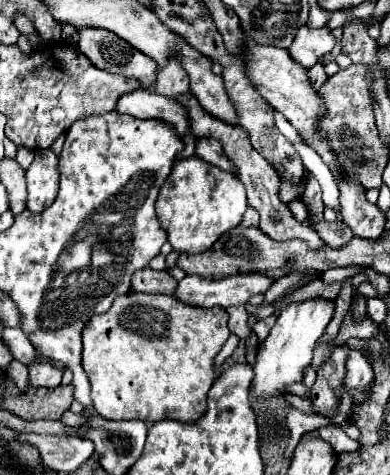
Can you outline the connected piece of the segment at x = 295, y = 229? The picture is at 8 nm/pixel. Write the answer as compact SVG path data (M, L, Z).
M184 93L184 97L174 97L180 105L186 105L188 109L188 125L190 125L190 131L196 135L196 137L212 137L212 139L218 139L226 151L226 155L234 161L234 165L238 167L238 177L240 181L246 185L246 191L248 191L248 205L254 207L258 213L260 213L260 229L264 233L268 233L268 237L276 239L276 241L288 241L288 239L302 239L310 245L310 249L322 249L326 243L308 227L308 223L302 223L298 221L288 205L284 205L278 197L278 191L280 191L280 177L276 175L276 171L272 169L272 165L250 145L250 139L248 139L248 133L242 129L242 127L234 127L234 125L228 125L224 121L216 121L216 117L212 117L210 113L206 113L200 103L196 101L196 97L192 97L190 93Z

